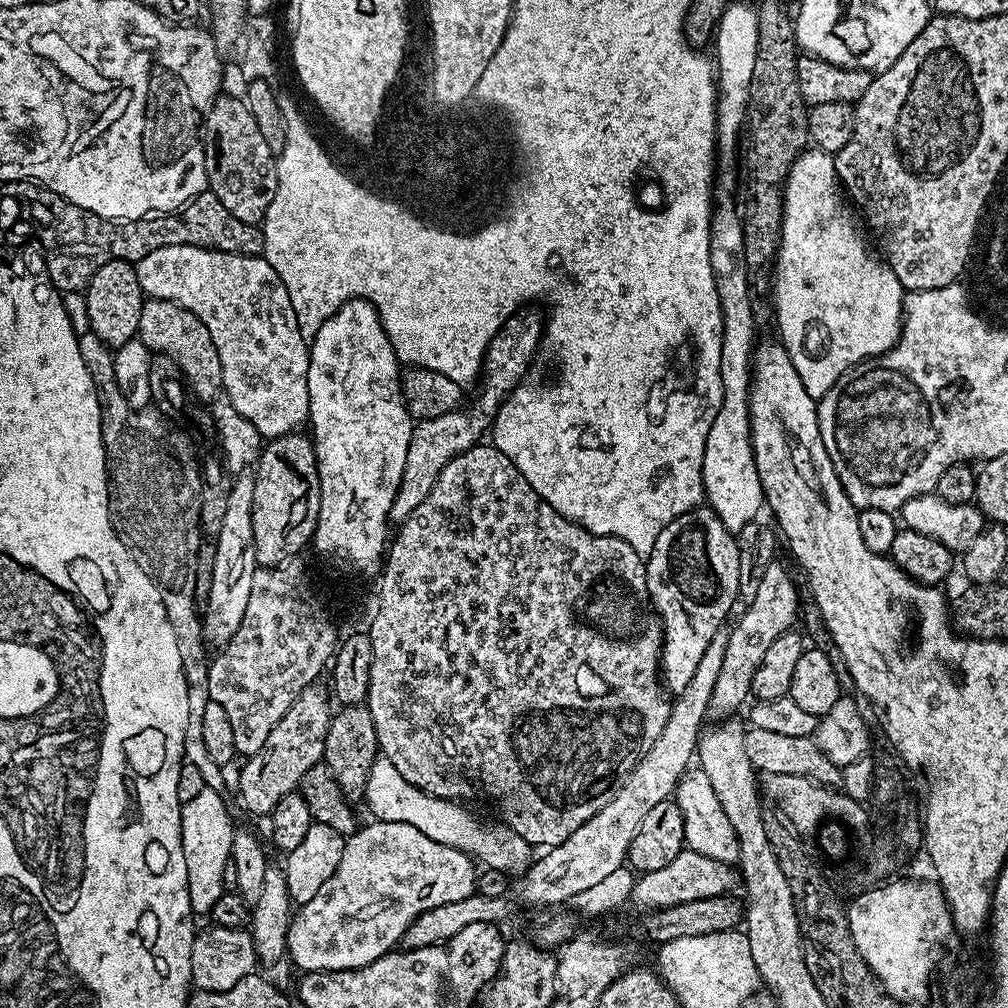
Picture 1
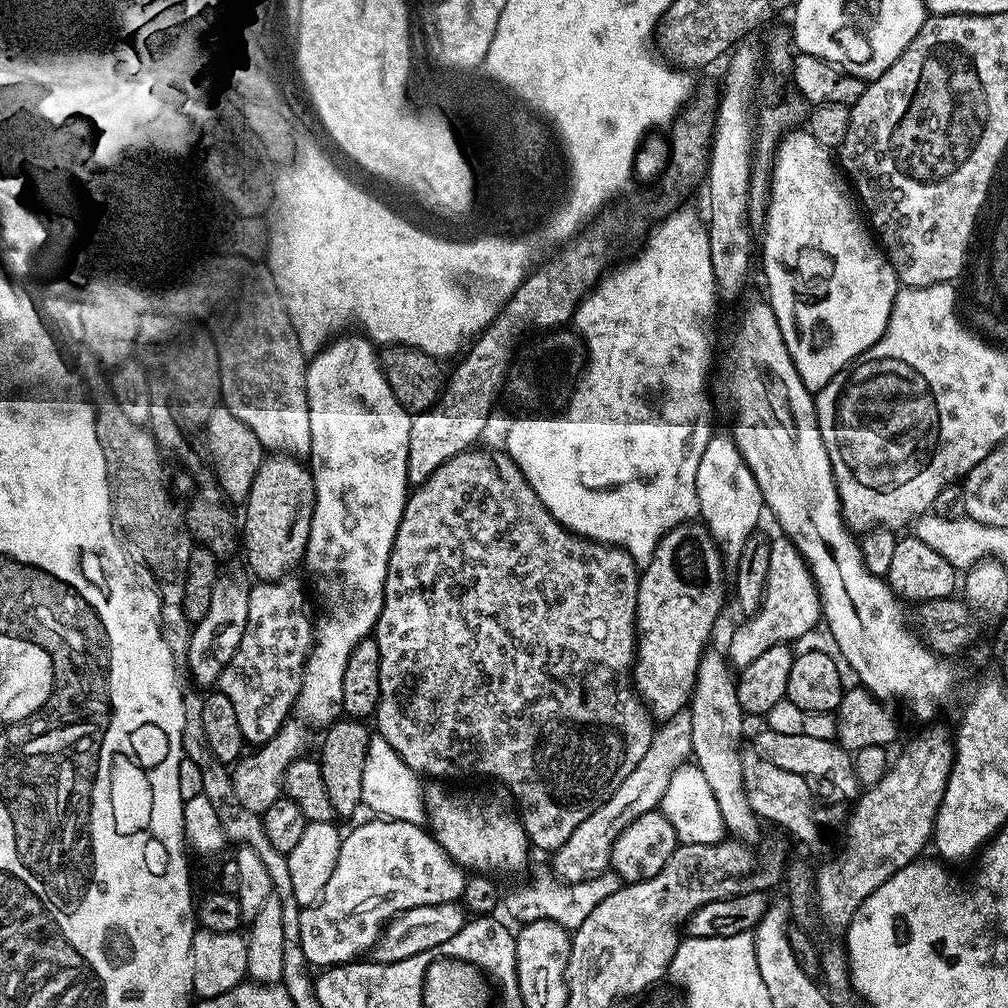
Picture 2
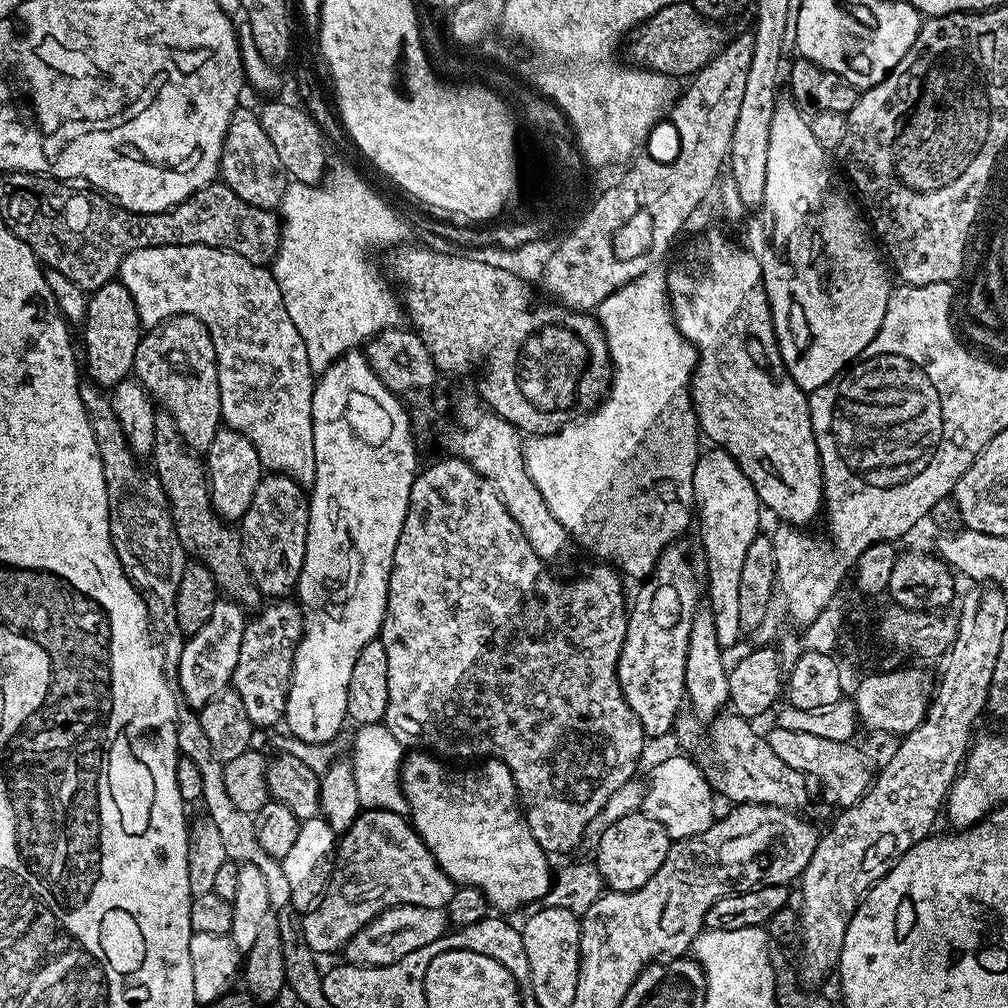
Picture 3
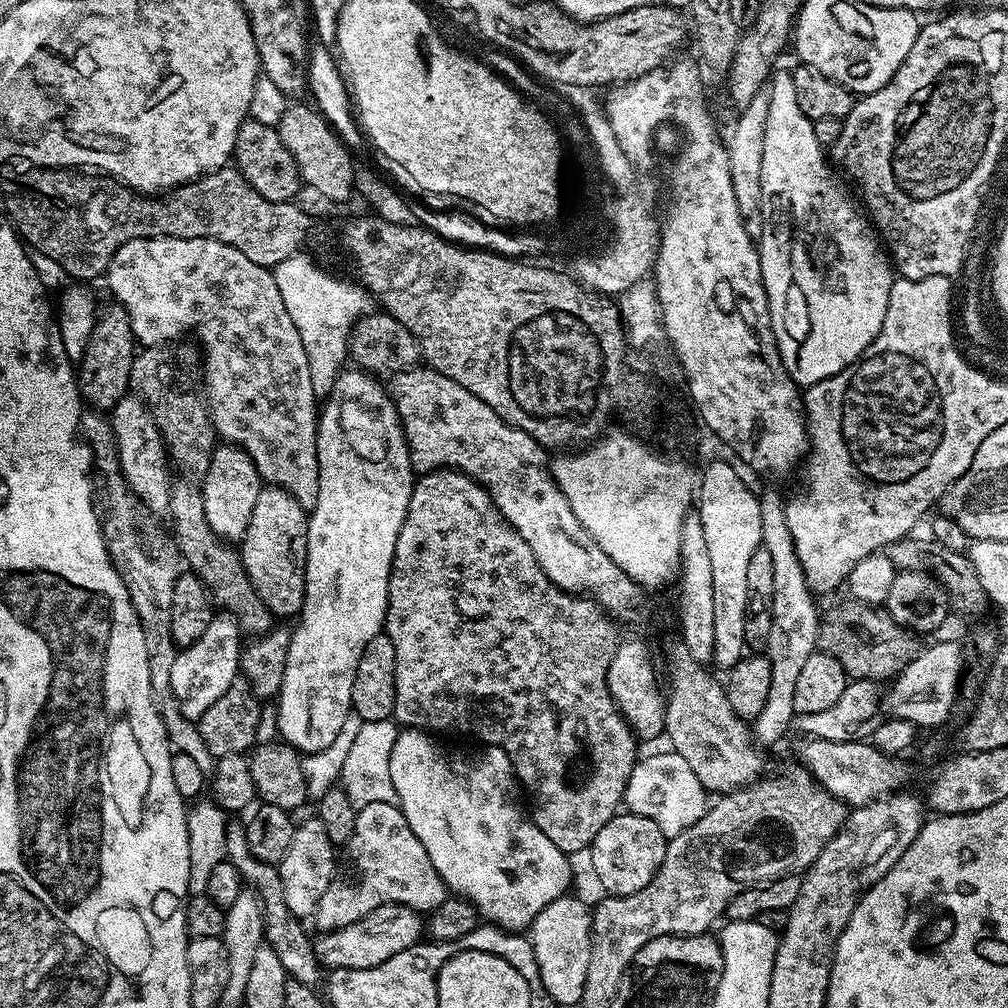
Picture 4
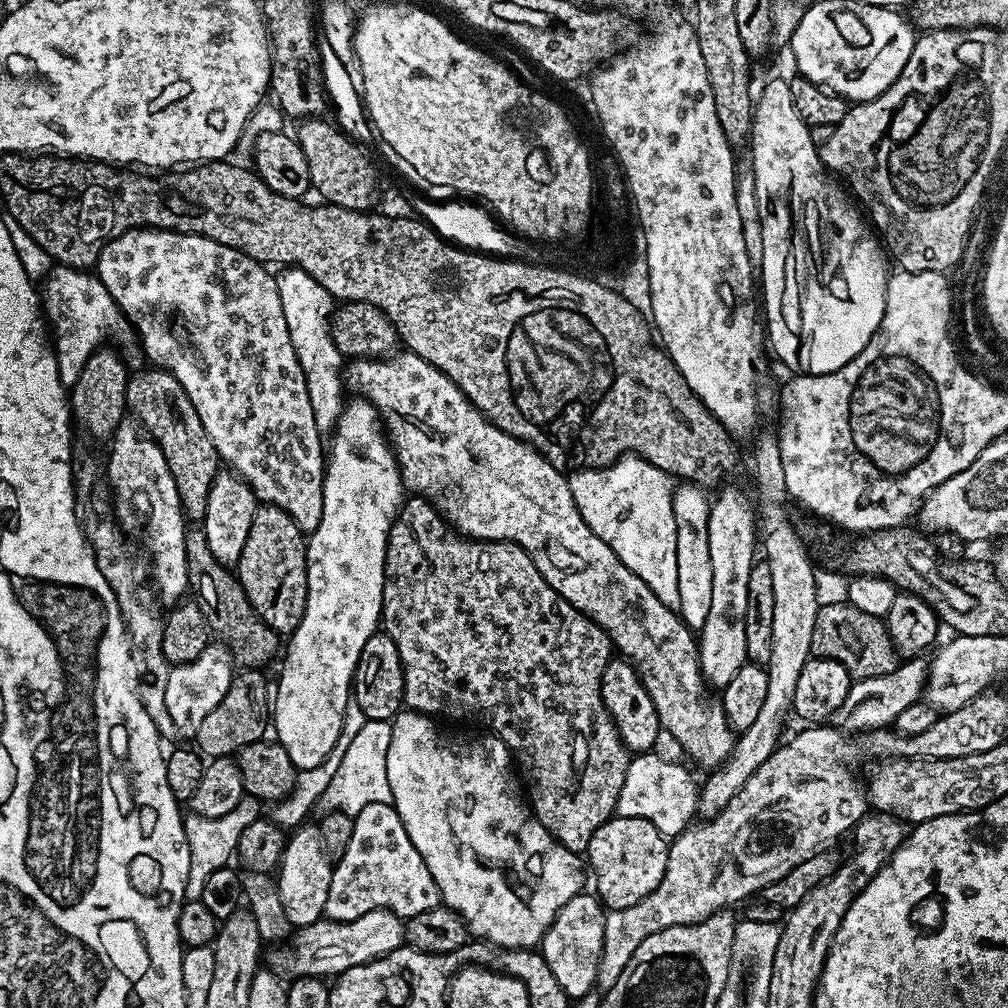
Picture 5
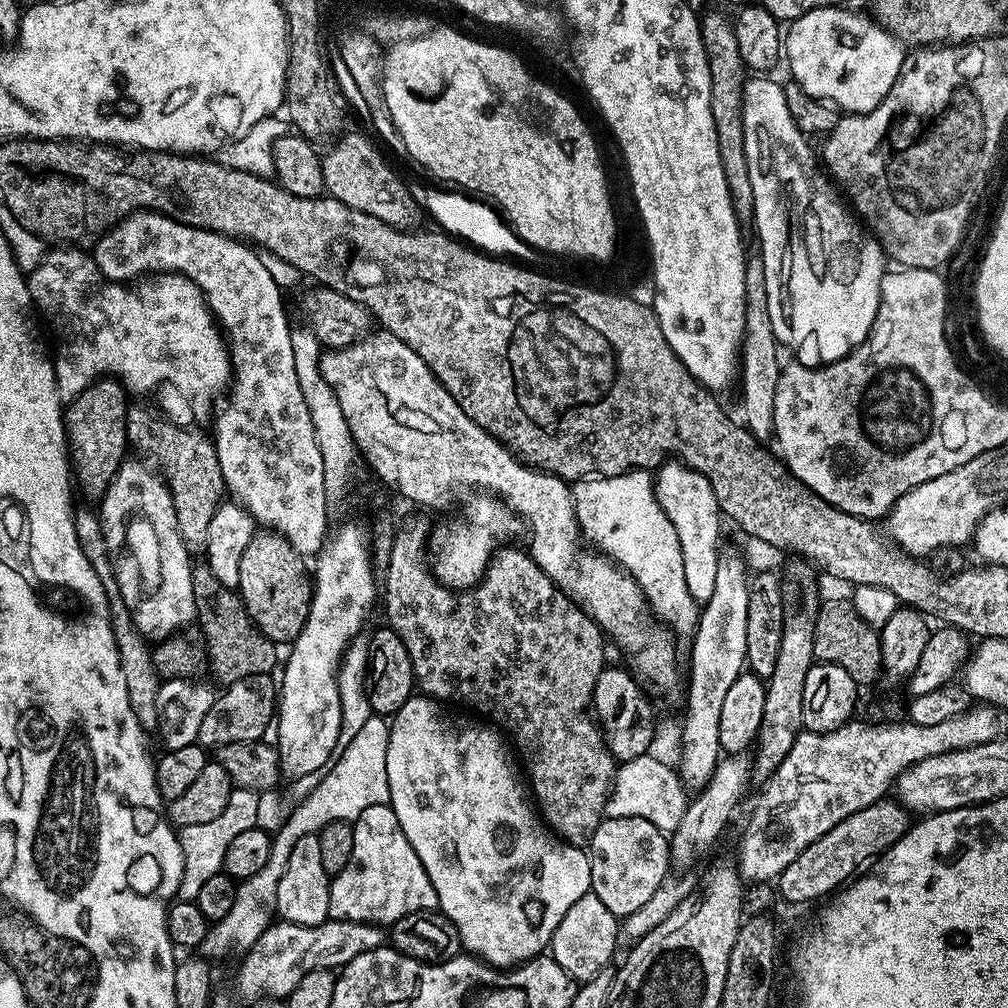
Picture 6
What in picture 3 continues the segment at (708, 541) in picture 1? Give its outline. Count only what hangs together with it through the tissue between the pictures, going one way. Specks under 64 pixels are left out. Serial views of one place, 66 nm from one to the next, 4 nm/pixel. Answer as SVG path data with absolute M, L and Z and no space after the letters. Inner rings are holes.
M677 538L660 552L650 578L639 585L636 601L631 601L628 614L628 629L618 658L618 686L626 698L626 706L634 710L634 718L642 722L645 737L664 736L673 731L680 708L686 704L686 652L690 646L690 630L702 604L702 582L708 579L708 562L704 545L699 539Z

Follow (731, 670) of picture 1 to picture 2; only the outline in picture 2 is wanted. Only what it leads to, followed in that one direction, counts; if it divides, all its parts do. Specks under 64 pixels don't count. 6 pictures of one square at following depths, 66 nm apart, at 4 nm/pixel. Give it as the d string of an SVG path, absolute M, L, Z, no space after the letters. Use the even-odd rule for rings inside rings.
M787 538L779 539L772 540L770 570L766 570L766 590L759 610L744 618L728 640L726 656L733 669L750 666L750 662L770 650L770 646L802 639L816 623L821 623L820 592L812 580L812 571Z

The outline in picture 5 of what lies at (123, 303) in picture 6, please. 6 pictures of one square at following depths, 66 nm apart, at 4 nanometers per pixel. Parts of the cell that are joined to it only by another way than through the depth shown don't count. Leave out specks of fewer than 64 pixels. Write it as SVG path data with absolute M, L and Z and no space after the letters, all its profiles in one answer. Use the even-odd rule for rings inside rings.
M53 267L42 281L42 307L51 335L54 337L58 374L65 386L78 382L78 374L89 358L105 347L107 340L128 344L134 332L123 309L110 298L110 290L102 286L99 276L82 268Z

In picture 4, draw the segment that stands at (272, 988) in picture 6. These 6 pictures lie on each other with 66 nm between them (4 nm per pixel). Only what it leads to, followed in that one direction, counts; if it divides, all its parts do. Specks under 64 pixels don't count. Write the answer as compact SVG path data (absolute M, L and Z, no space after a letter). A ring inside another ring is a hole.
M383 904L370 910L370 914L358 918L358 922L350 926L317 935L314 940L316 958L328 970L373 968L394 958L394 954L402 954L402 950L410 950L415 944L421 943L425 928L425 921L416 909L404 904Z

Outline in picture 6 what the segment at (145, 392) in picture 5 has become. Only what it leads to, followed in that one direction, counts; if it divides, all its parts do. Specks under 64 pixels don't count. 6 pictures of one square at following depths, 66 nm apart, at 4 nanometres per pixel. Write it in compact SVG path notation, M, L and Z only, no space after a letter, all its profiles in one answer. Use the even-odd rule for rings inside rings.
M133 403L126 414L126 434L128 443L133 449L137 448L145 457L156 456L155 463L158 471L168 483L170 494L174 498L174 514L178 518L178 530L182 534L182 542L189 550L203 549L206 533L210 530L210 518L214 518L214 510L225 499L226 489L222 478L222 466L218 466L218 454L215 443L208 440L200 432L192 428L179 428L168 420L163 420L156 412L151 412L142 405Z

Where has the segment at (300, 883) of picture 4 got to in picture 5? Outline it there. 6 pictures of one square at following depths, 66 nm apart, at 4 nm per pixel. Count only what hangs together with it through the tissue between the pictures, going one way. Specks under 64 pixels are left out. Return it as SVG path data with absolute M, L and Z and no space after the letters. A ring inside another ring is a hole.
M305 823L287 837L275 882L282 898L282 907L286 909L286 918L290 918L293 929L305 928L325 919L333 867L333 861L324 848L320 829L315 823Z

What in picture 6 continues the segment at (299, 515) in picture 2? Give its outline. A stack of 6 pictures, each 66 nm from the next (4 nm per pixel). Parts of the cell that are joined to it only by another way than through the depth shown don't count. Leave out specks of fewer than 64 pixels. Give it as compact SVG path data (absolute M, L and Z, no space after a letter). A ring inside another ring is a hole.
M271 530L257 531L254 538L250 538L250 546L242 553L240 565L240 600L244 603L244 609L250 614L250 618L277 646L287 645L295 640L297 634L302 630L306 618L310 614L312 605L312 593L314 591L314 580L310 575L310 568L304 565L305 557L290 544L285 536L279 536Z

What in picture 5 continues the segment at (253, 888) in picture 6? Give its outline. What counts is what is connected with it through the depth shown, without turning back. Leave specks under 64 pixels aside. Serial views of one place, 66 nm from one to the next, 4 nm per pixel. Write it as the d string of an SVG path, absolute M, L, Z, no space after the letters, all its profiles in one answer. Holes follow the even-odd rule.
M365 720L362 730L350 742L346 755L342 762L338 762L338 771L335 772L330 786L326 786L326 794L322 794L318 808L321 813L345 812L350 817L355 817L366 806L371 804L392 804L392 791L390 790L390 778L386 774L386 754L390 750L390 738L392 737L392 725L387 720Z

